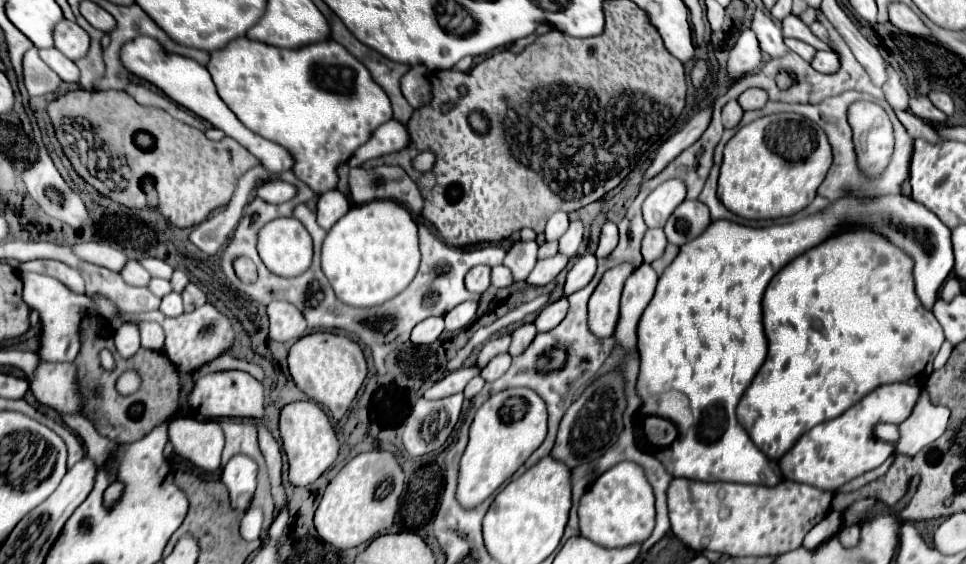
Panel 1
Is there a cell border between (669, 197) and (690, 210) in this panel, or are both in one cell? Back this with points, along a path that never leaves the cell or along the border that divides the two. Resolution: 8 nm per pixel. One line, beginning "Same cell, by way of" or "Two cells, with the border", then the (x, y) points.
Two cells, with the border (664, 228), (664, 225), (666, 225), (666, 223), (668, 222), (670, 215), (672, 215), (672, 213), (674, 213), (674, 211), (686, 199)

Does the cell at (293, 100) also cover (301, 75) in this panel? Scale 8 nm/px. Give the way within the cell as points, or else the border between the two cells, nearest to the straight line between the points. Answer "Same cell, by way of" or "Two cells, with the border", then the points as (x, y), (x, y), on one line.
Same cell, by way of (300, 93)

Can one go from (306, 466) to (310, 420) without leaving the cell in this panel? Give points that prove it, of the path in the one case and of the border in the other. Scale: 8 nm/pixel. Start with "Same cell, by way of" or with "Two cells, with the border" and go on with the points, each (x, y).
Same cell, by way of (309, 443)

